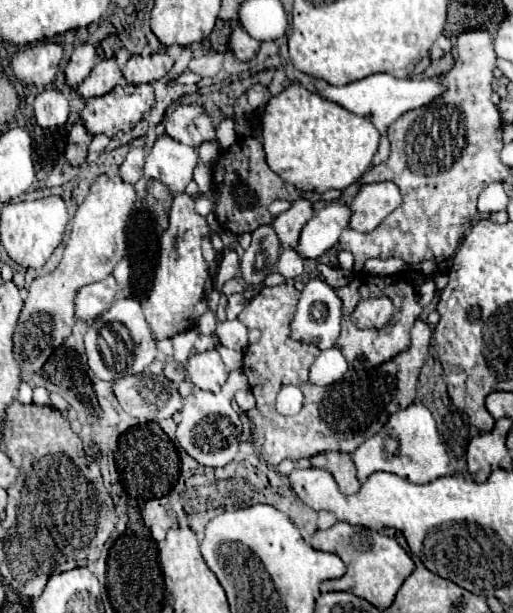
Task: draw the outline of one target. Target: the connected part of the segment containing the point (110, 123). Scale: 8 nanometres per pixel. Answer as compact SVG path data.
M117 85L111 93L89 99L85 109L81 111L81 119L85 123L85 129L91 135L103 133L107 137L115 137L117 133L131 131L135 127L135 123L139 119L143 119L143 113L149 113L149 109L153 105L155 105L155 95L153 95L151 85L125 85L125 87Z

